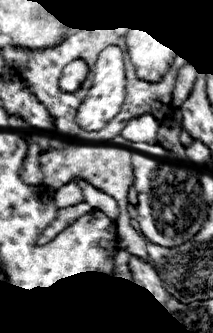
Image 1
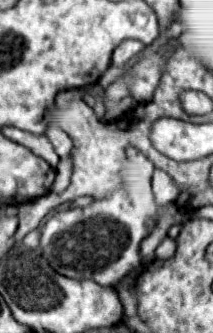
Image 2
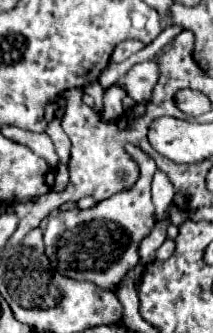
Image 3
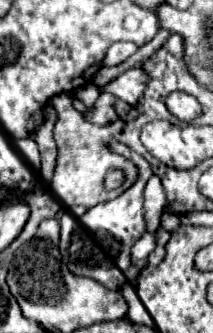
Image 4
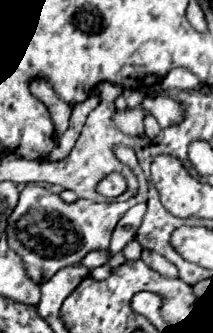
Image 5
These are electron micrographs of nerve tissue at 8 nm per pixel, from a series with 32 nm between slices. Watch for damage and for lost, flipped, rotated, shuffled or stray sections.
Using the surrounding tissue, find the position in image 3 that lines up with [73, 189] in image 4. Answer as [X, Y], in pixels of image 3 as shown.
[86, 182]

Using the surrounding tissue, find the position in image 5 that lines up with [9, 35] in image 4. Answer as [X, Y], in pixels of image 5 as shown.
[95, 8]

